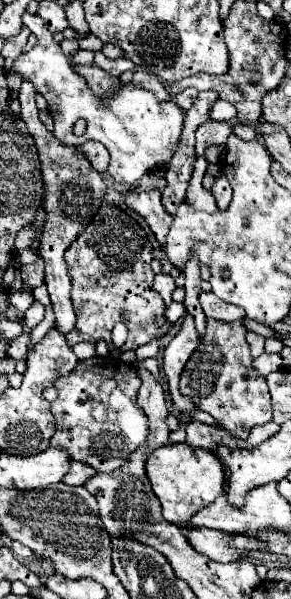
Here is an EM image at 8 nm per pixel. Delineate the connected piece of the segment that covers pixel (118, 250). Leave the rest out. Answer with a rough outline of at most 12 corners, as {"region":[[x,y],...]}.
{"region":[[107,202],[65,252],[69,346],[169,334],[145,222]]}

